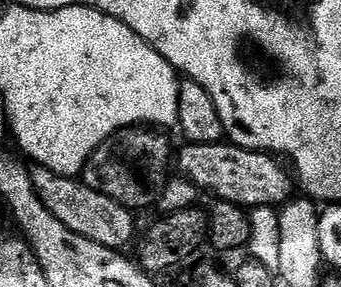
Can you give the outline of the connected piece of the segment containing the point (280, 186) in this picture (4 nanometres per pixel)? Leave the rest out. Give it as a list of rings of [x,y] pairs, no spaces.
[[[187,143],[184,146],[184,149],[180,153],[178,150],[177,153],[178,176],[192,181],[196,189],[200,191],[211,188],[216,193],[214,196],[220,201],[228,201],[244,207],[258,207],[260,205],[279,207],[292,196],[292,174],[285,168],[282,160],[276,159],[270,153],[243,149],[234,143],[220,143],[218,145]]]

